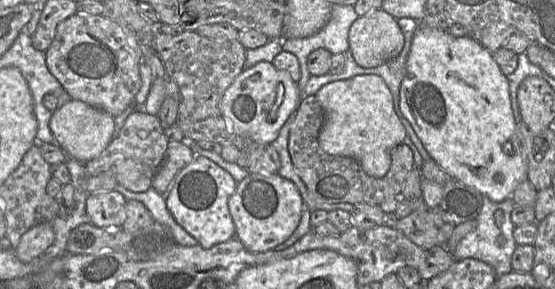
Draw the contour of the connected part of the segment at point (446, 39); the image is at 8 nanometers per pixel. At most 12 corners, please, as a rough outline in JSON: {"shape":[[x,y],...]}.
{"shape":[[419,23],[400,86],[431,158],[494,202],[528,179],[509,80]]}

